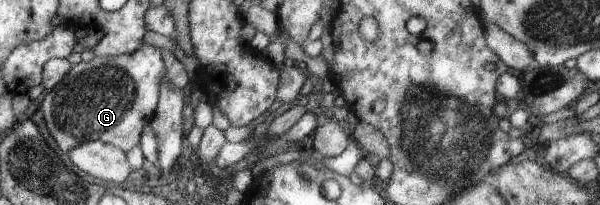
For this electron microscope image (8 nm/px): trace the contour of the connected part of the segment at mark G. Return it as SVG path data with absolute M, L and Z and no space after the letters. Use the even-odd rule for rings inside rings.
M143 43L139 50L135 52L131 52L131 54L122 54L116 57L93 57L93 59L82 62L80 61L77 64L72 65L67 74L59 80L53 88L49 89L49 92L45 94L43 99L41 100L41 104L39 104L39 108L41 109L41 114L43 115L43 120L46 124L46 128L51 134L51 138L55 140L57 146L63 150L63 152L67 152L67 150L71 150L71 148L75 148L75 144L83 144L83 142L89 142L89 140L99 140L102 143L107 143L119 148L124 153L127 152L133 146L139 144L139 133L141 132L141 128L145 126L151 120L151 117L154 113L154 108L156 107L159 95L159 83L164 73L163 61L161 61L161 52L159 52L159 48L153 47L146 43Z

